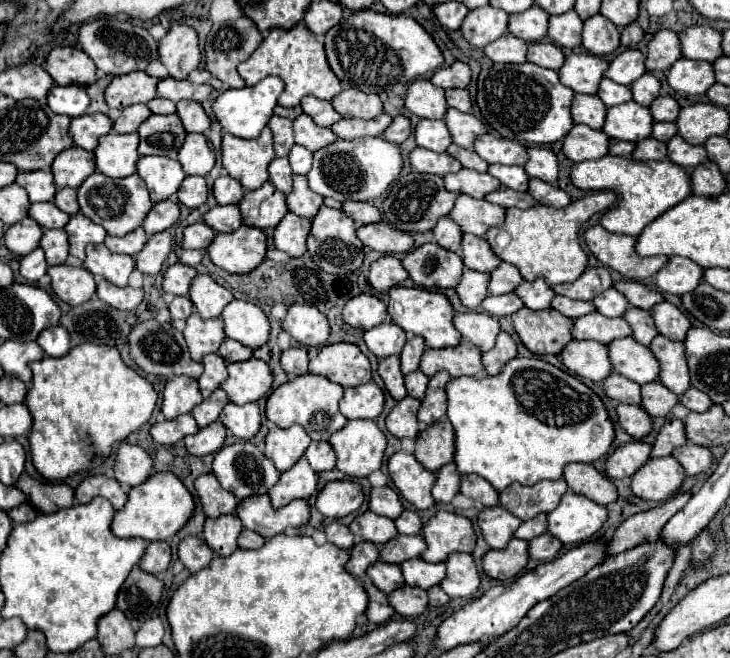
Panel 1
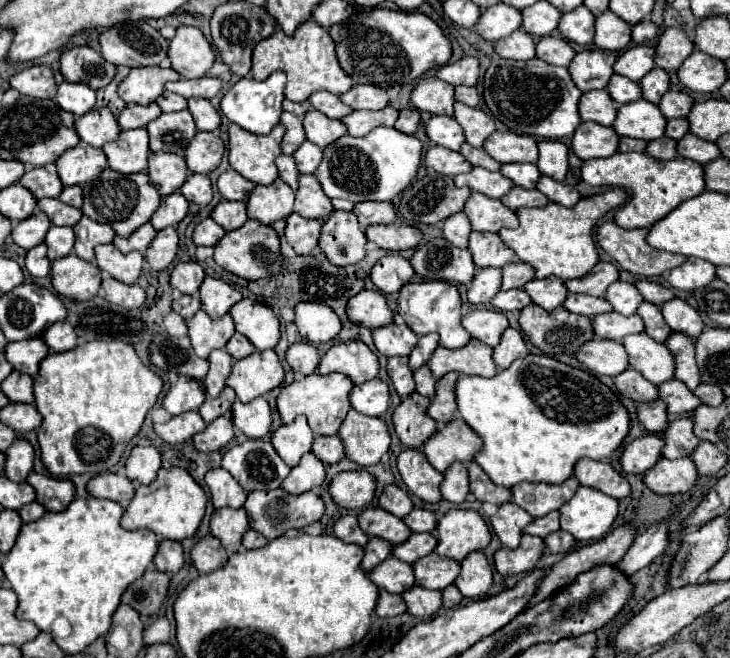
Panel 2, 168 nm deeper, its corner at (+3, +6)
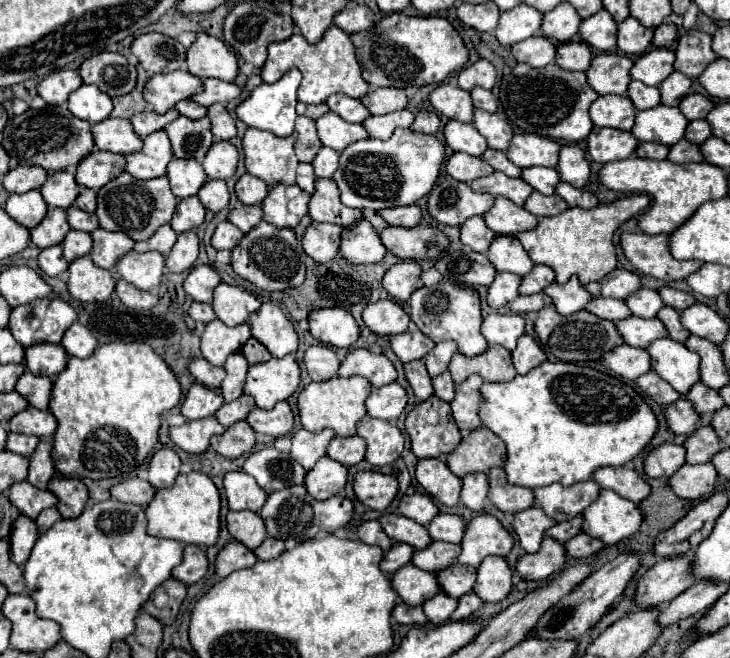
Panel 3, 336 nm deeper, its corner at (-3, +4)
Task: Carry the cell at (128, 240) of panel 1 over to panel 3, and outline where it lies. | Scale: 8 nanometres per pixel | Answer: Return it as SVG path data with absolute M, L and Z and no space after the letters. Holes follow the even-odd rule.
M164 224L164 228L160 228L160 232L156 232L156 236L148 238L148 242L136 242L136 250L138 252L156 250L166 256L172 250L172 246L176 244L176 238L178 238L178 234L170 228L170 224Z

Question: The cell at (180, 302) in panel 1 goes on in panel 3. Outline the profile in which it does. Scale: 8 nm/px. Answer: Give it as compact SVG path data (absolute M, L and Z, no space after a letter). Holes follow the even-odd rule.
M194 302L194 304L190 306L190 312L188 312L188 314L192 316L192 320L194 320L194 322L204 322L204 324L208 324L208 322L216 320L216 312L212 310L212 306L210 306L210 304Z

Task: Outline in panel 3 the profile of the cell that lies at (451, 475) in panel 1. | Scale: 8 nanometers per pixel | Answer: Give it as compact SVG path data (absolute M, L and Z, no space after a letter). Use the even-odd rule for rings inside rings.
M468 474L462 478L464 486L462 486L462 494L460 494L460 502L470 508L480 512L486 504L486 496L488 496L488 476L486 474Z

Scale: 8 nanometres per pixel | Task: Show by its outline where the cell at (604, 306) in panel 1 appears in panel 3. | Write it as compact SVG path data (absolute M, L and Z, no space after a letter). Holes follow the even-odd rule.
M640 288L640 292L634 292L626 300L626 304L632 310L632 314L638 318L654 318L660 312L660 308L664 308L660 294L648 288Z

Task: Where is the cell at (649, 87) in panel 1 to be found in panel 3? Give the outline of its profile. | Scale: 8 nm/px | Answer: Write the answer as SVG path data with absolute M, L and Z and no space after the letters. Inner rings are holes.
M672 72L662 84L660 84L660 94L662 94L662 104L666 106L678 106L684 96L688 96L692 90L692 80L684 76L682 72Z

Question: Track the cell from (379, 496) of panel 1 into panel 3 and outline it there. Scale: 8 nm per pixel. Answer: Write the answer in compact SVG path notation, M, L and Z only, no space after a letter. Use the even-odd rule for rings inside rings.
M416 492L416 494L408 494L400 500L400 514L416 520L418 524L428 526L432 522L432 518L438 514L438 508L428 494Z

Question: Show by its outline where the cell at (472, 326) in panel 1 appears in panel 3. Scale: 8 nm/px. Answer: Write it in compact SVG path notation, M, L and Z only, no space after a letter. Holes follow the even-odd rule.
M490 314L484 318L482 334L490 344L500 344L514 350L518 338L524 334L524 318L520 314Z

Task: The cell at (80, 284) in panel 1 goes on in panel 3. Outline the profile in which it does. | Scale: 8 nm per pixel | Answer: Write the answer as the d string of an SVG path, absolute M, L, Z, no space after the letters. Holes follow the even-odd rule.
M90 256L70 262L68 290L80 302L106 302L114 292L114 278L108 270L94 266Z

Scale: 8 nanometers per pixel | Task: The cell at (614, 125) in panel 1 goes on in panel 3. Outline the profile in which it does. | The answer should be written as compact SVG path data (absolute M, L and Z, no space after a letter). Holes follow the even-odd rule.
M658 104L656 108L640 110L636 114L636 124L632 128L632 134L640 142L658 142L658 144L672 146L684 138L688 124L690 122L680 112L680 108Z

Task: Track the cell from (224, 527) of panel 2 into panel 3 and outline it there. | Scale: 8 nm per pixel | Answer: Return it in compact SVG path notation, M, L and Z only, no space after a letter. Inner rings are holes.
M252 510L228 512L226 522L228 522L230 534L252 550L256 550L266 538L266 526L258 512L252 512Z

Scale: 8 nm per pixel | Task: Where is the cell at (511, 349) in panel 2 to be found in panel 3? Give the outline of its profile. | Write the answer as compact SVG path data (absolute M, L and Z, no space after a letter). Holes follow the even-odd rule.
M524 334L518 340L516 350L512 352L512 360L514 360L518 374L528 374L530 370L534 370L536 366L540 366L546 360L546 354L540 350L540 346L536 344L536 340L532 336Z

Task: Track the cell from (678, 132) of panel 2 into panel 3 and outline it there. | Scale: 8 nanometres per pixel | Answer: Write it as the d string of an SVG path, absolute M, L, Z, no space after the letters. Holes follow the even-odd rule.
M694 120L690 122L690 126L686 128L686 140L694 142L694 144L702 144L712 136L712 126L708 124L708 120Z

